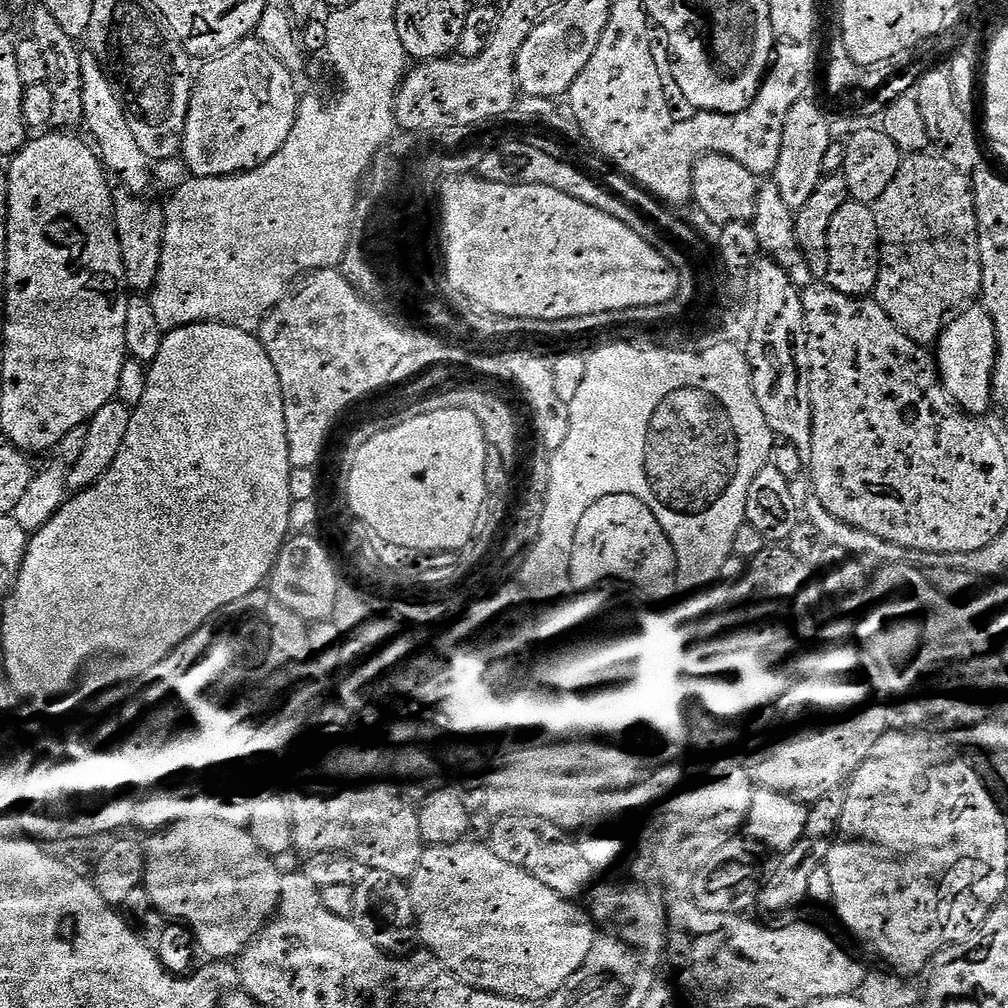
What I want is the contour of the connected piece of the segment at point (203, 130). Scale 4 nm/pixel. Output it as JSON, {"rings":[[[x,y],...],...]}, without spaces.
{"rings":[[[245,42],[236,48],[232,48],[229,52],[223,53],[219,58],[213,59],[209,68],[199,69],[198,75],[195,77],[192,85],[192,97],[190,98],[190,106],[188,107],[188,121],[184,127],[184,135],[182,137],[182,149],[184,148],[184,160],[192,167],[191,175],[196,178],[206,176],[239,176],[241,172],[250,172],[255,168],[260,168],[263,164],[269,164],[271,160],[287,146],[288,141],[293,139],[294,133],[298,128],[298,121],[302,111],[302,93],[294,86],[294,78],[290,74],[290,70],[281,66],[275,68],[267,68],[264,64],[276,64],[277,56],[271,49],[265,46],[257,46],[255,48],[252,42]]]}

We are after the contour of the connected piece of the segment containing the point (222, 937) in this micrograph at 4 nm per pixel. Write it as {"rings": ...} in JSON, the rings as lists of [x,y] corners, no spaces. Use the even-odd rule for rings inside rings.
{"rings":[[[207,820],[206,822],[178,822],[174,826],[165,828],[163,832],[155,833],[151,837],[152,840],[146,847],[146,855],[144,858],[144,883],[143,891],[148,891],[148,900],[161,912],[164,916],[169,916],[169,921],[175,922],[177,925],[188,929],[195,947],[200,948],[209,956],[209,961],[224,962],[220,960],[228,960],[239,958],[244,955],[246,949],[263,933],[268,926],[268,921],[276,914],[276,907],[280,905],[280,897],[282,895],[282,887],[280,888],[280,872],[275,868],[273,861],[265,856],[263,852],[257,848],[254,838],[243,827],[237,826],[235,823],[229,822],[220,824],[217,820]]]}

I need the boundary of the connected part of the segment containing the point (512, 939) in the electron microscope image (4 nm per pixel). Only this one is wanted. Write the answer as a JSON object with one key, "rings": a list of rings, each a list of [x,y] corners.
{"rings":[[[461,842],[449,848],[428,846],[421,854],[416,873],[410,878],[419,943],[424,943],[460,983],[477,992],[527,1002],[548,1000],[563,993],[590,958],[597,929],[584,921],[575,903],[554,894],[520,868],[502,862],[487,843],[472,843]]]}

